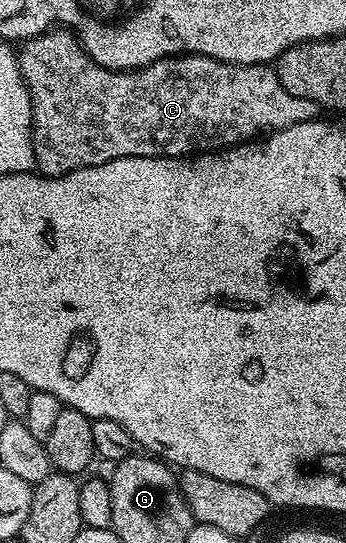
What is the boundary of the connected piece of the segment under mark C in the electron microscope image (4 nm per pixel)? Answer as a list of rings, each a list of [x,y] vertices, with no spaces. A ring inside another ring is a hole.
[[[63,28],[27,39],[19,47],[18,57],[32,105],[35,169],[50,178],[119,158],[182,158],[197,152],[219,152],[274,130],[313,122],[322,114],[322,107],[314,100],[290,96],[268,64],[247,66],[214,60],[205,54],[177,54],[136,70],[107,70],[84,51],[75,34]]]

